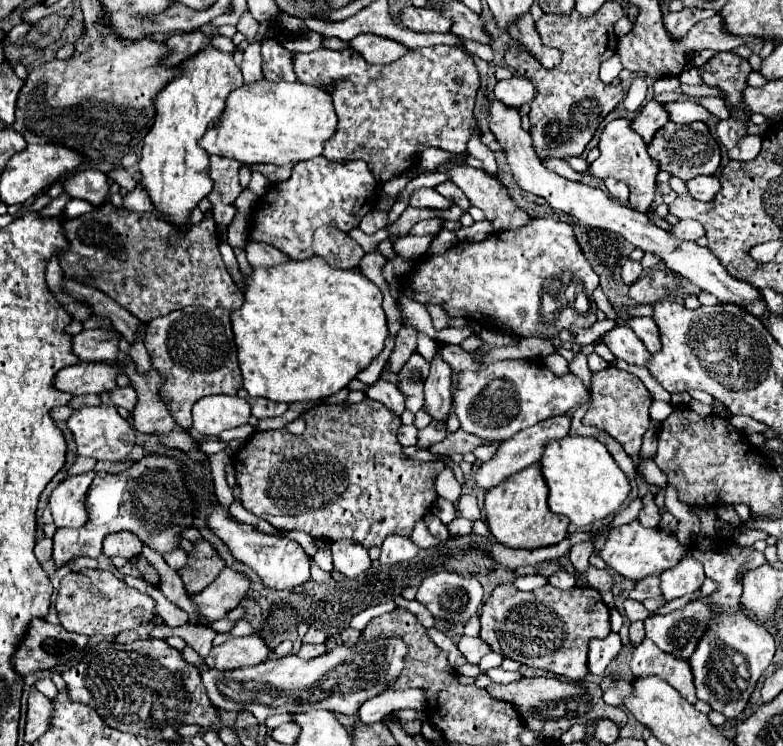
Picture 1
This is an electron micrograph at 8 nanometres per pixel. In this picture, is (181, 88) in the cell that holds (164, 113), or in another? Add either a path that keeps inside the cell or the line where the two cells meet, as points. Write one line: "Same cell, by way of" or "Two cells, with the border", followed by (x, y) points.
Same cell, by way of (164, 112)

